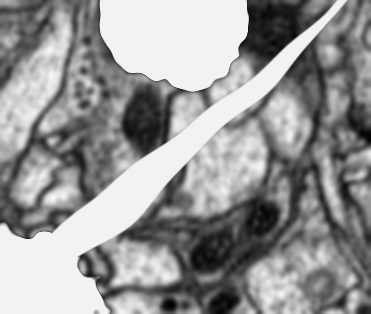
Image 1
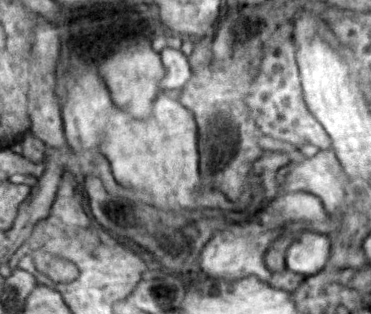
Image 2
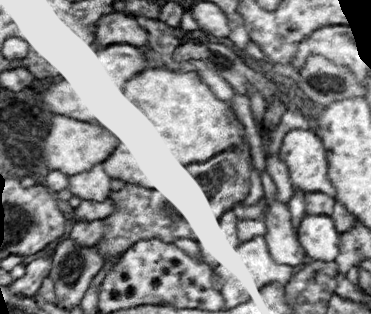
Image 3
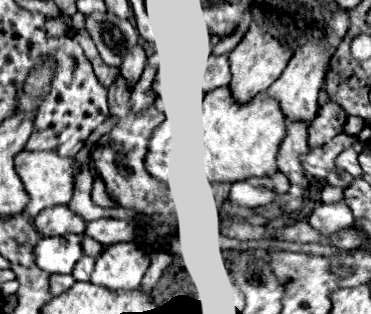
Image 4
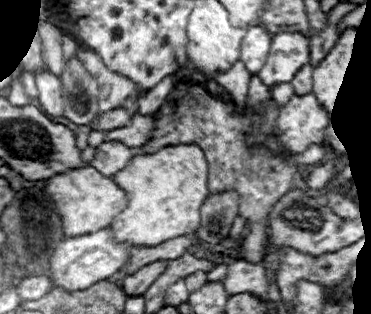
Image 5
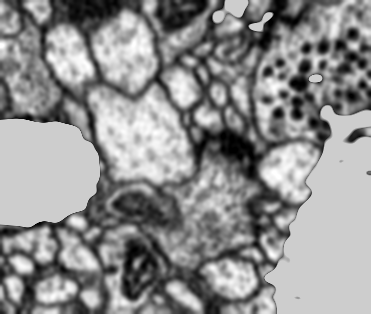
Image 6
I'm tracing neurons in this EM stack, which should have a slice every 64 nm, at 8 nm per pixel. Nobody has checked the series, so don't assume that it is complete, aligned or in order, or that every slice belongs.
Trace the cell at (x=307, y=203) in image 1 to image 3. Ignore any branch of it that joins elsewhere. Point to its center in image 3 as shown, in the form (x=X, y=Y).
(x=209, y=17)

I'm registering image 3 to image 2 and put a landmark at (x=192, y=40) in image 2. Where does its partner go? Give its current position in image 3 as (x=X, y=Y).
(x=65, y=210)

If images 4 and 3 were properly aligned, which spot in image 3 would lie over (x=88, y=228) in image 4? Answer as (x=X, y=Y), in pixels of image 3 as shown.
(x=282, y=203)

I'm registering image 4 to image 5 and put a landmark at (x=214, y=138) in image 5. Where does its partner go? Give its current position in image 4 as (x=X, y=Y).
(x=139, y=187)

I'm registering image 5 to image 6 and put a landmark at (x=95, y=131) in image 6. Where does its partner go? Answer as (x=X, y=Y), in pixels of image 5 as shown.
(x=144, y=248)

